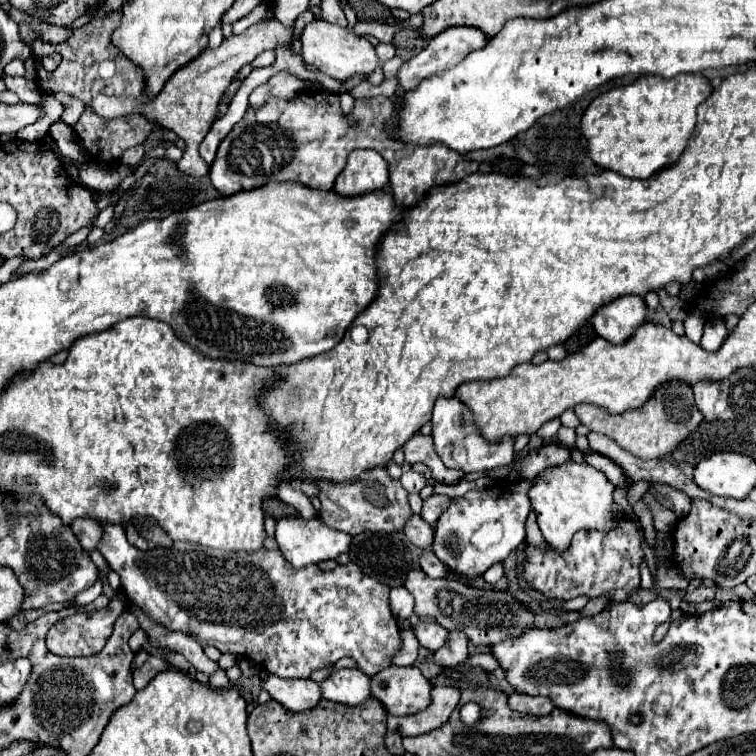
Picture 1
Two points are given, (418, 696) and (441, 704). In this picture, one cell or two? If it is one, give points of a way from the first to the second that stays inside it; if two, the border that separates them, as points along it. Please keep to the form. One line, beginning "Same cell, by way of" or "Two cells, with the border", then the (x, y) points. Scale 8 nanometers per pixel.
Two cells, with the border (387, 714), (406, 716), (413, 715), (414, 713), (419, 713), (420, 711), (427, 709), (430, 706), (430, 703), (432, 702), (431, 692), (433, 686)

